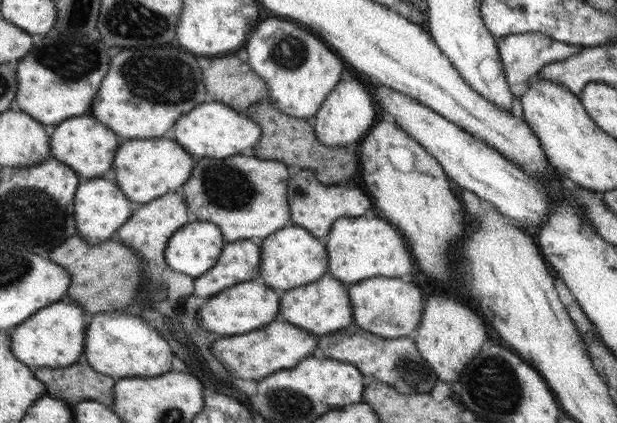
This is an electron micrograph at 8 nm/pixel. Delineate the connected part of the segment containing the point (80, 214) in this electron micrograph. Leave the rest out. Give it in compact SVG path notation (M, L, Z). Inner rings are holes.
M103 177L82 179L75 194L75 219L79 236L91 245L113 239L118 230L132 218L135 206L115 180L109 181Z

